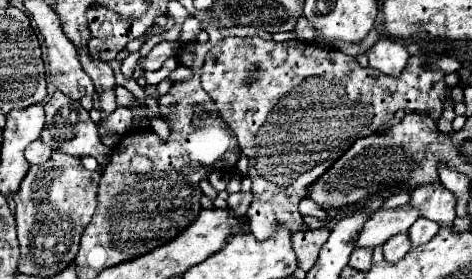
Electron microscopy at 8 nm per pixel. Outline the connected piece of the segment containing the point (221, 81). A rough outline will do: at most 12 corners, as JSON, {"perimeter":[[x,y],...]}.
{"perimeter":[[227,37],[201,85],[249,157],[249,229],[395,111],[437,123],[431,41],[399,77],[313,41]]}

